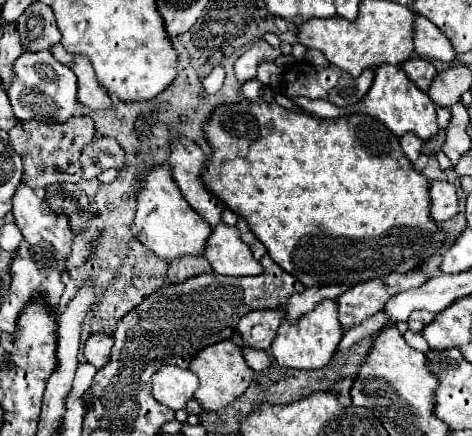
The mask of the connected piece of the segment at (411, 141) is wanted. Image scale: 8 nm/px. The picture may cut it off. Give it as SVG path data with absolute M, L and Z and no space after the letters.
M403 134L403 136L399 138L399 144L401 144L401 148L405 150L405 156L407 156L411 162L415 162L417 156L419 156L419 152L421 152L421 146L423 146L421 138L413 138L413 134Z

